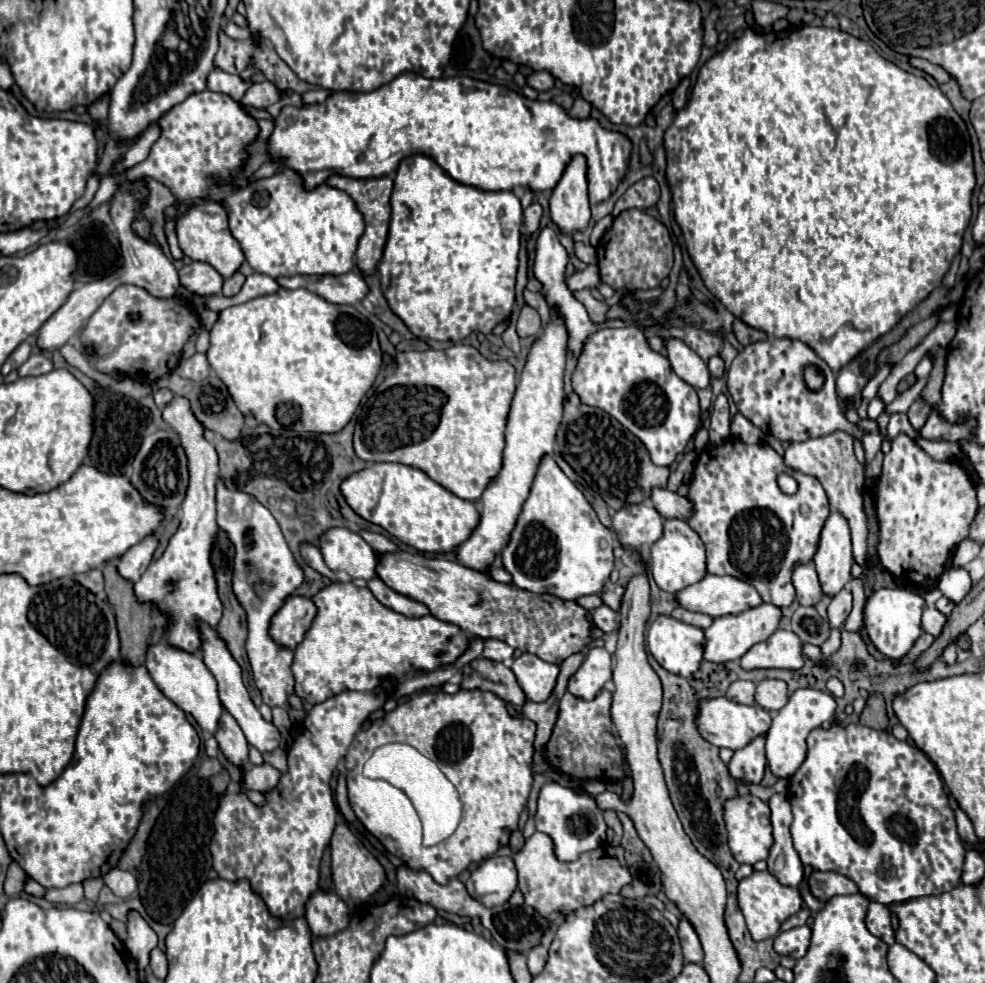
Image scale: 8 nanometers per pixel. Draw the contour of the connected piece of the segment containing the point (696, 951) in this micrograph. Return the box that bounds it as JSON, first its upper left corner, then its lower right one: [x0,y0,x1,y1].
[678,916,704,964]

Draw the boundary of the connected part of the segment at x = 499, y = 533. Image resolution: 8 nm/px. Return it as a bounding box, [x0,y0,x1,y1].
[458,314,566,572]

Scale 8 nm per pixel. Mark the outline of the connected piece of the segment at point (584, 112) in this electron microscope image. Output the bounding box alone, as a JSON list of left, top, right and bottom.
[570,98,592,118]

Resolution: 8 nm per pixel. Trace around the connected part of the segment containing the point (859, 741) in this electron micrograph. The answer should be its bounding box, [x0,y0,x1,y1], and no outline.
[788,724,966,906]

